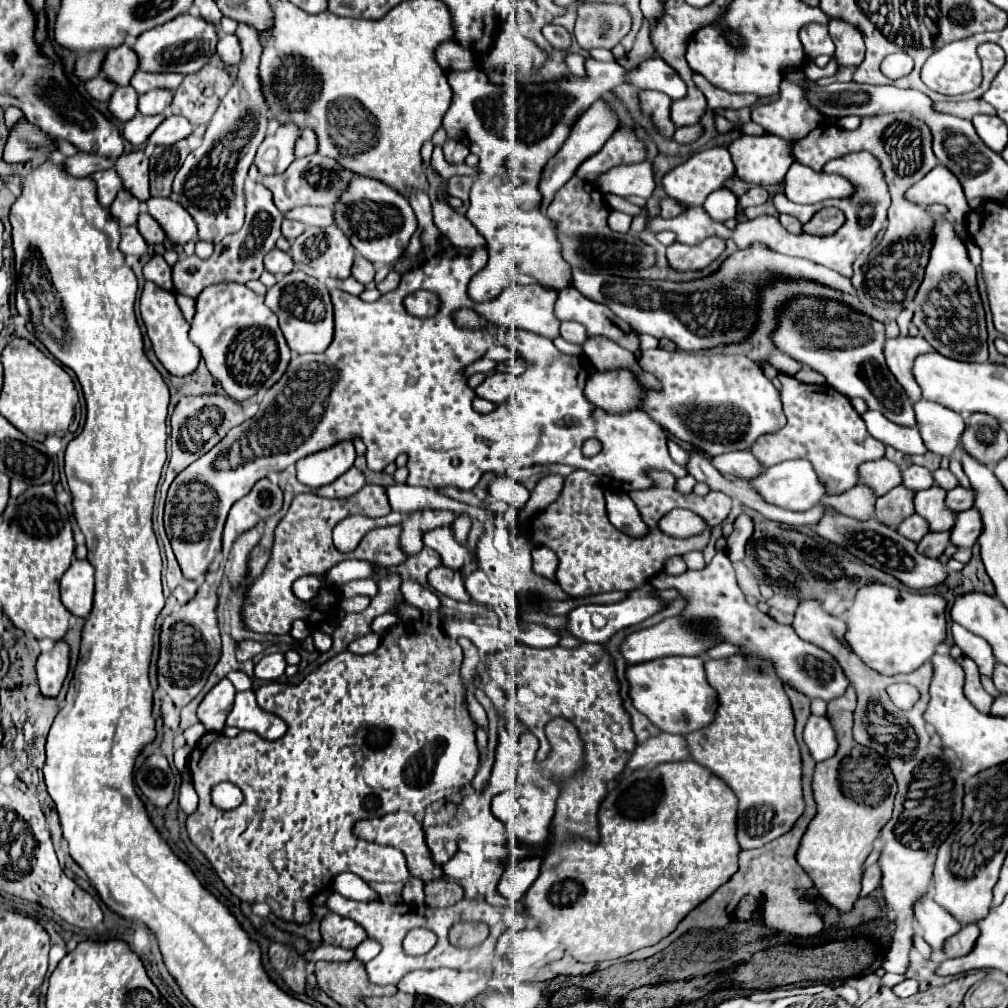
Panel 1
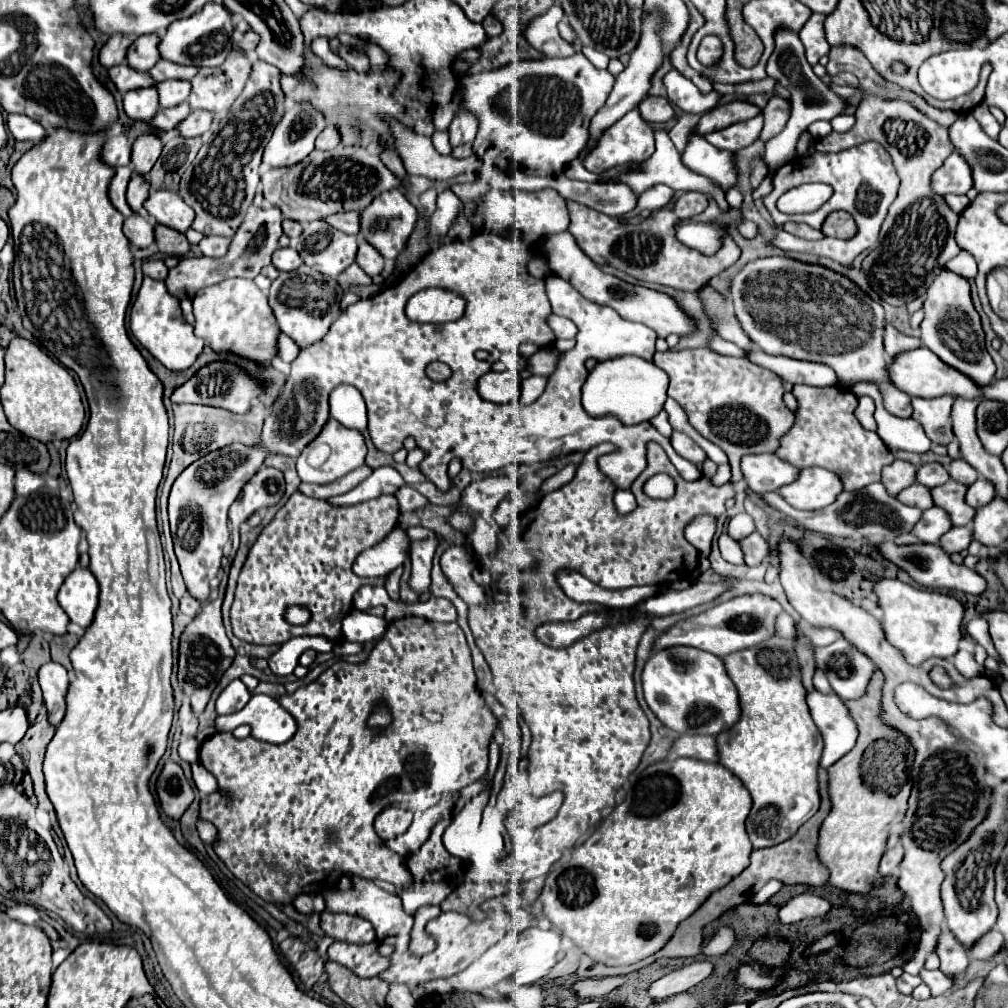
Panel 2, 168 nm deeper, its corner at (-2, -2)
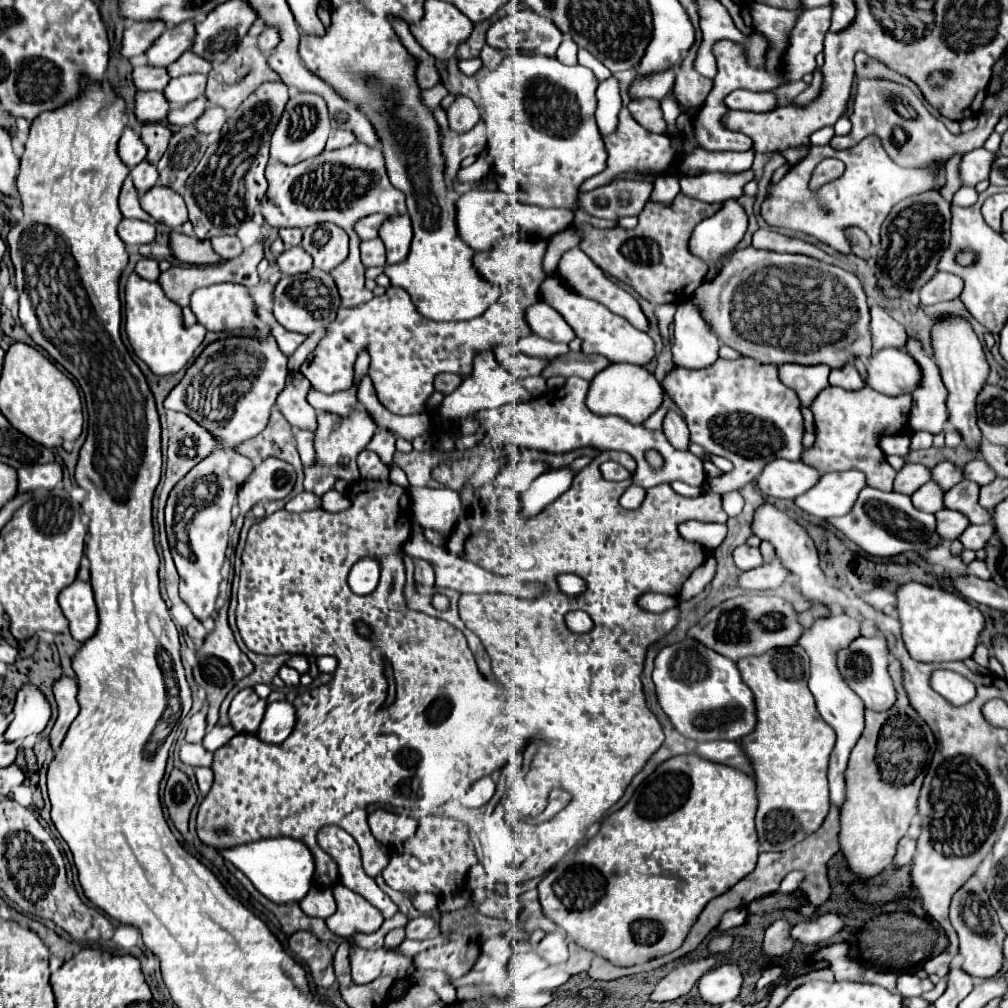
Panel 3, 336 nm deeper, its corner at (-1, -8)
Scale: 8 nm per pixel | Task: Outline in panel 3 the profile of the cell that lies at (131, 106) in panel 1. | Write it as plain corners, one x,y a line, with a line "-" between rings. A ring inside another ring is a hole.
139,91
135,97
135,115
141,121
159,123
165,121
169,103
161,91

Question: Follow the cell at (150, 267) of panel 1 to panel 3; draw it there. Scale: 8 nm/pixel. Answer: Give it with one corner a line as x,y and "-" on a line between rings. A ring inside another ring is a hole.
143,257
143,259
135,265
135,271
137,271
143,279
147,279
147,281
157,281
157,277
159,277
159,265
157,265
157,261
155,261
153,257

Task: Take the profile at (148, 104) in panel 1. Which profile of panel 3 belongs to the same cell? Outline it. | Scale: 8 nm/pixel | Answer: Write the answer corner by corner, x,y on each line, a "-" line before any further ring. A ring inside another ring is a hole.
191,73
179,79
171,79
163,93
171,105
183,105
201,97
205,93
205,85
207,85
207,75

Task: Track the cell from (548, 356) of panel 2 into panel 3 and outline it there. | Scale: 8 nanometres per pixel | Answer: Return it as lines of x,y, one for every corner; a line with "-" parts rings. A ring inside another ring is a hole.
567,353
567,355
555,357
551,361
555,361
555,365
551,365
551,369
547,369
547,373
541,373
545,379
551,377
551,373
559,373
563,377
577,375
581,379
591,381
599,371
603,371
605,367
611,365
611,361
607,357
585,355
585,353

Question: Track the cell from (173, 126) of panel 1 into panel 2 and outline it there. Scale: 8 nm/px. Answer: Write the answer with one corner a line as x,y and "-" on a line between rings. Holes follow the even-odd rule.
192,111
184,121
176,125
176,131
182,137
198,137
210,129
210,123
212,123
212,115
208,115
206,111

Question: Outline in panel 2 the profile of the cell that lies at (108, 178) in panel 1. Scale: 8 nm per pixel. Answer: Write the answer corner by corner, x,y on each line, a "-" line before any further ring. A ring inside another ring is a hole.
116,167
116,173
110,181
110,187
108,187
108,197
110,197
110,203
124,215
124,217
130,217
132,215
132,209
128,207
126,203
126,185
132,177
132,169
130,167

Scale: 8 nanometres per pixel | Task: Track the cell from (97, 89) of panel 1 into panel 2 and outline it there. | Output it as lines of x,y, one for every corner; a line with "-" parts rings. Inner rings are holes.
124,55
122,65
116,65
112,69
108,69
108,77
110,77
110,81
116,85
116,89
120,93
152,85
152,79
148,79
148,73
136,73
126,65
126,55

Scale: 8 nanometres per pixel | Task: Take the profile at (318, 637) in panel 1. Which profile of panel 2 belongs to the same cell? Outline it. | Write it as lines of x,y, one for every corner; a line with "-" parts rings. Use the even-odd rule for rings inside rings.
294,637
290,641
286,641
270,659
268,659
268,667
272,669
274,675
286,677
294,671
294,667
298,665
298,657
308,651
322,651
322,653
330,653
334,647
334,643
326,637

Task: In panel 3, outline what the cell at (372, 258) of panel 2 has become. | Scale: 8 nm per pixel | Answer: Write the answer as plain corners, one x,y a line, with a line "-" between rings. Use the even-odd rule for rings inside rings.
369,239
361,243
361,261
365,267
385,265
385,247
381,239

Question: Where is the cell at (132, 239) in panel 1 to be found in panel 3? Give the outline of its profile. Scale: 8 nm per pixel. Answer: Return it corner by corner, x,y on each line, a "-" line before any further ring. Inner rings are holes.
123,219
119,223
119,237
125,245
143,245
155,239
155,227
139,219

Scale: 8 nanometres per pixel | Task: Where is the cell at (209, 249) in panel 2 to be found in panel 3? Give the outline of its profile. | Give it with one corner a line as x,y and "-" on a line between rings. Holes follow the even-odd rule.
221,235
221,237
213,237
211,239
213,243
213,249
227,261
227,259
233,259
237,255
243,253
243,245
239,241
239,237
235,235

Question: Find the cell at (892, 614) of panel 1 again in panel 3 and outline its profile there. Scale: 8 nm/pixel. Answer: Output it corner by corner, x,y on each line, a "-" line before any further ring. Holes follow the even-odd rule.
905,583
897,591
899,621
903,625
903,641
909,655
917,661
963,661
969,659
979,643
979,633
985,627
983,613
963,597
923,583

